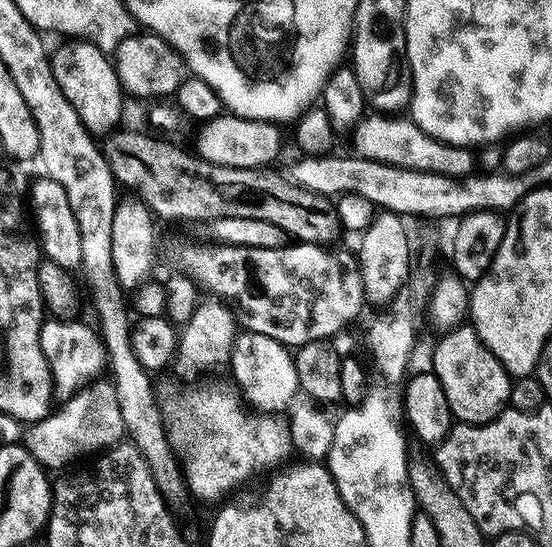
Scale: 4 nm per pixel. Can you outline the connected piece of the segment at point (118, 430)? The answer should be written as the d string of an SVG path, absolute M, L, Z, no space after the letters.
M109 378L96 380L89 382L94 382L94 384L86 383L79 391L68 397L62 403L65 405L61 409L58 407L50 411L45 419L28 425L23 436L23 444L29 449L29 453L41 463L42 468L52 470L52 468L62 467L61 469L64 469L77 462L72 462L72 460L77 460L80 456L87 455L88 452L97 454L102 450L112 448L115 444L122 443L126 435L125 424L123 415L120 414L113 381Z

